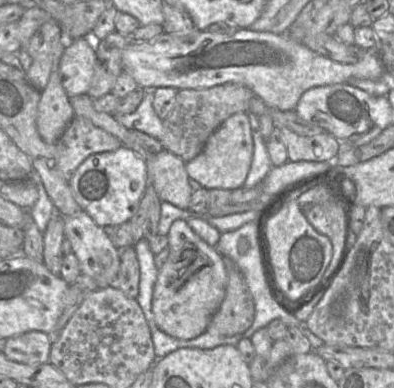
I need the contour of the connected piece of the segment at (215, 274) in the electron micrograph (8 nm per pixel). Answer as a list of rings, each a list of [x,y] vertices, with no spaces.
[[[175,220],[166,235],[169,255],[158,271],[151,308],[157,327],[167,335],[190,340],[203,334],[225,297],[228,282],[223,256],[202,240],[185,220]]]

